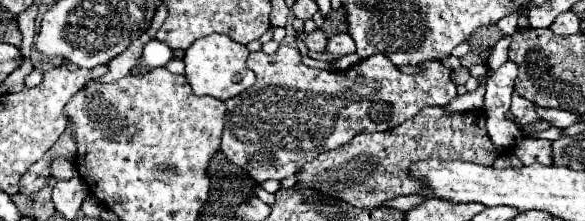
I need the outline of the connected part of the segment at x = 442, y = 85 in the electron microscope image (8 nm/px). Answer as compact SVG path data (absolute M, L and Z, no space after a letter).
M283 44L283 46L279 46L279 50L275 54L265 54L263 50L251 52L249 54L249 60L247 60L247 66L255 72L257 80L243 94L239 94L239 96L235 96L235 98L231 98L231 100L225 102L227 114L225 114L225 130L223 130L223 138L221 138L221 150L225 152L225 156L231 162L235 162L243 170L247 170L251 174L251 178L257 180L257 182L263 182L263 180L269 180L269 178L281 182L283 178L289 178L289 176L297 174L301 170L301 166L307 162L307 158L317 156L317 154L327 152L327 150L335 150L335 148L347 144L347 142L351 142L353 136L357 136L361 132L383 132L383 130L391 130L391 128L399 126L401 122L405 122L407 118L413 118L425 106L447 106L453 98L457 98L457 86L455 86L455 82L451 82L451 72L441 62L437 62L437 60L425 60L423 64L419 64L421 70L417 74L405 74L405 72L401 72L397 66L393 66L387 60L387 56L381 56L381 54L373 54L369 58L357 62L349 70L321 70L321 68L309 68L309 66L305 66L303 60L301 60L299 50Z

